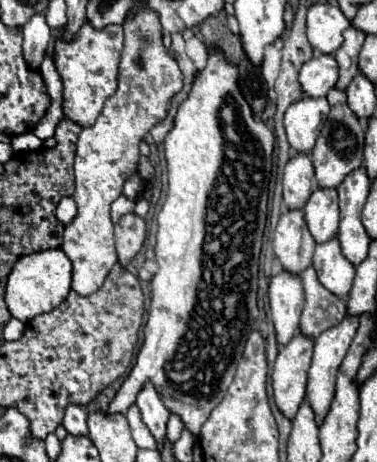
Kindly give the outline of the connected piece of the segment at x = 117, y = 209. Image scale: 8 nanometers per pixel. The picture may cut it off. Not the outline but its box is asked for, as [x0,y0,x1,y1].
[110,196,135,224]

